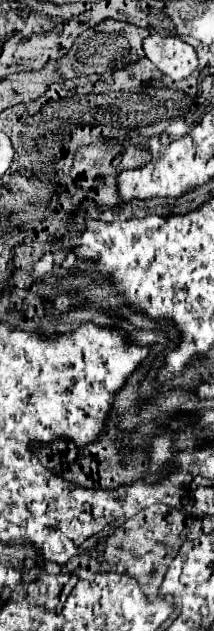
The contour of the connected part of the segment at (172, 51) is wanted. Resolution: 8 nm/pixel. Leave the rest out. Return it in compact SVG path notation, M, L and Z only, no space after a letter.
M148 35L144 39L144 53L164 75L172 77L174 81L188 77L198 65L194 47L178 37Z

